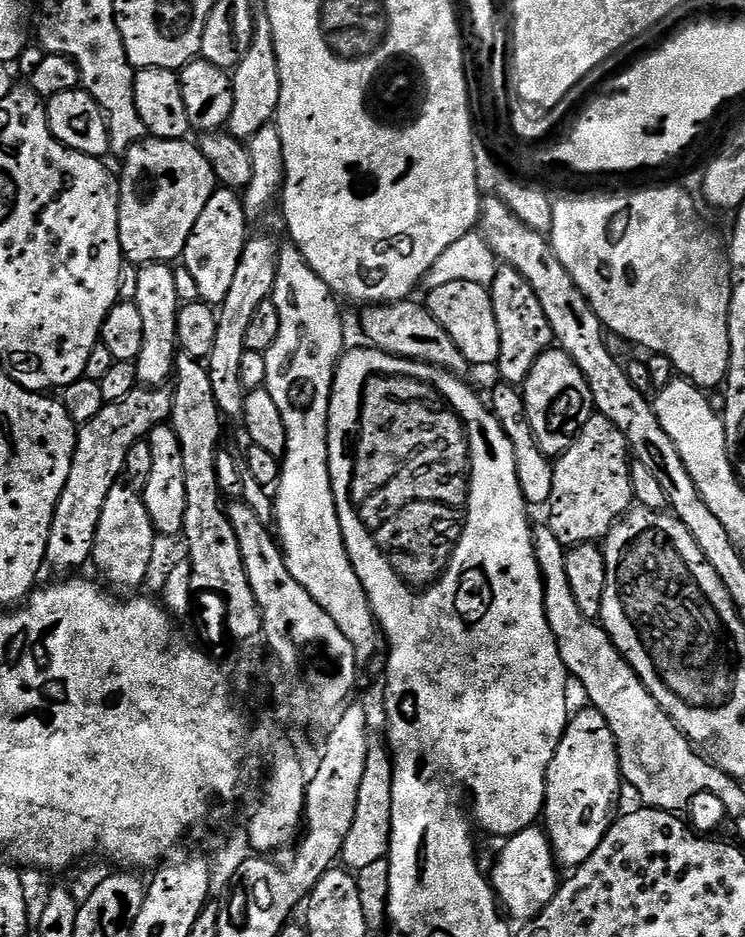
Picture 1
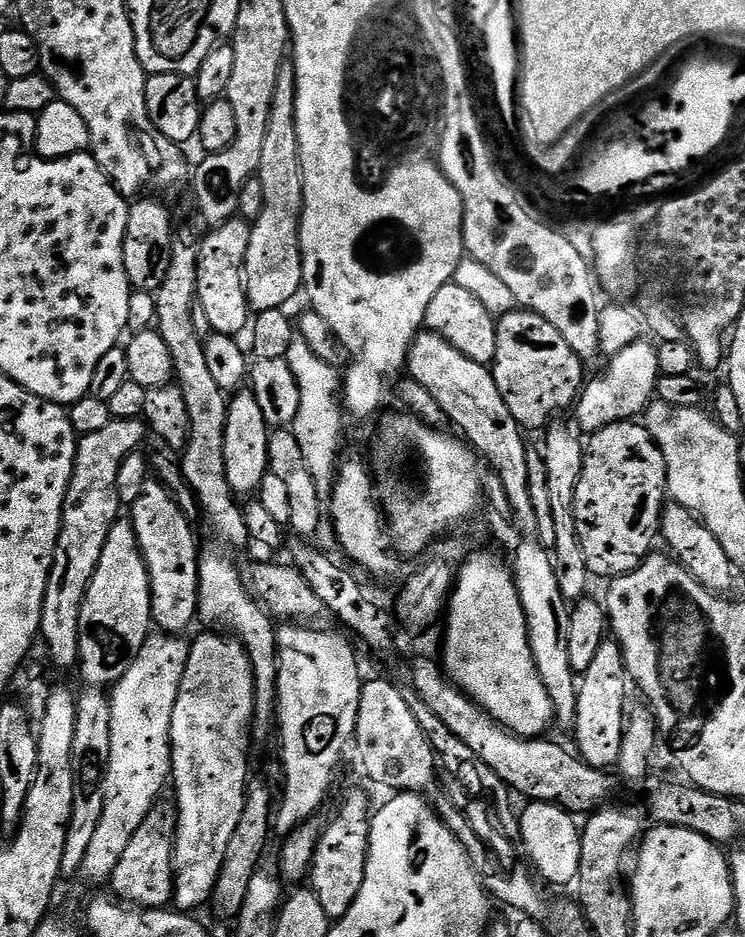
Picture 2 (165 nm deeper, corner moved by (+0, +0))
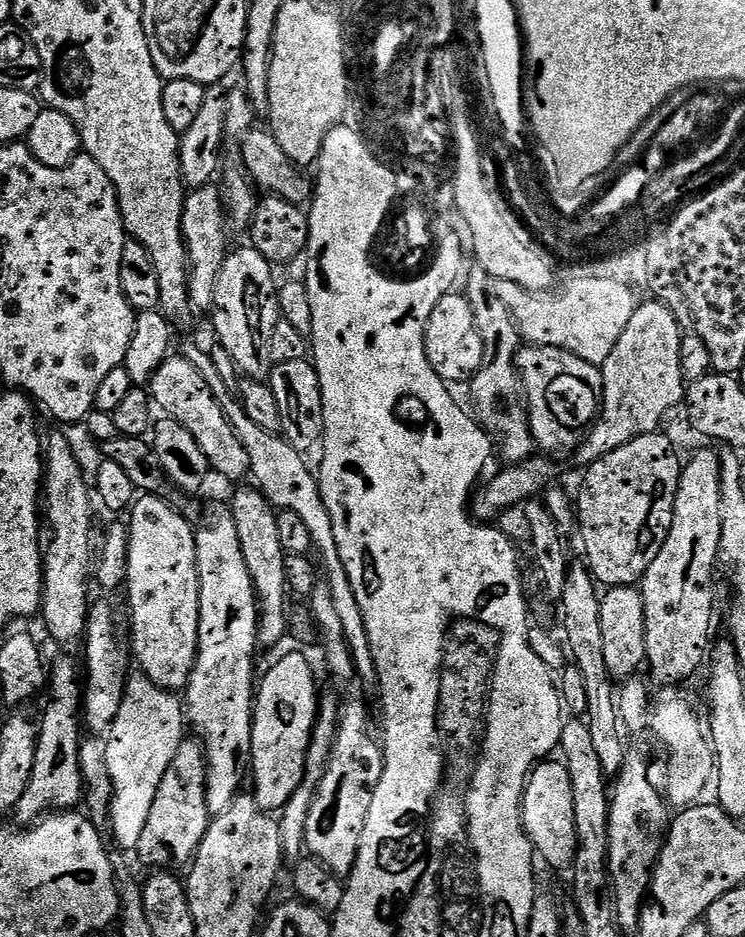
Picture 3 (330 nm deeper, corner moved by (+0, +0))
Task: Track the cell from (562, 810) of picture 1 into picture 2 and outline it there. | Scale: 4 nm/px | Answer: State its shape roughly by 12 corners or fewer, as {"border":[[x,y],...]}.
{"border":[[605,639],[583,672],[574,725],[579,755],[620,759],[628,667]]}

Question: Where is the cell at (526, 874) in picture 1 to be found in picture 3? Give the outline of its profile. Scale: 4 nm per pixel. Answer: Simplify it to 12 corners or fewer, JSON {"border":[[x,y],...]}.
{"border":[[559,759],[537,763],[522,819],[552,868],[576,858],[574,790]]}

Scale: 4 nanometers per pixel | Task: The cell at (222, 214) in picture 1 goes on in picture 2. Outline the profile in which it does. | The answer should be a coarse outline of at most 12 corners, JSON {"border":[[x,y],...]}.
{"border":[[252,225],[199,241],[196,298],[213,332],[250,324],[244,259]]}

